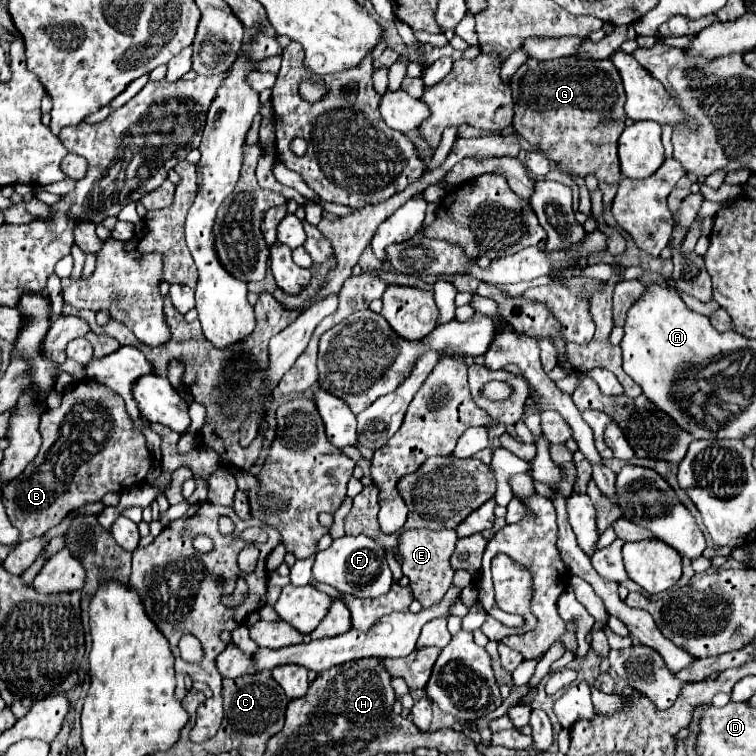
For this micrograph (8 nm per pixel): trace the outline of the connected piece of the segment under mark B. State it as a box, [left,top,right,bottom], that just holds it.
[3,379,153,541]

